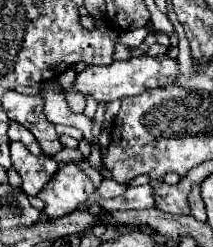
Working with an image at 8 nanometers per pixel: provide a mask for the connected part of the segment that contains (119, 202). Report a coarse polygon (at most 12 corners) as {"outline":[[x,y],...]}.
{"outline":[[152,185],[130,187],[124,195],[100,201],[102,209],[156,207]]}

